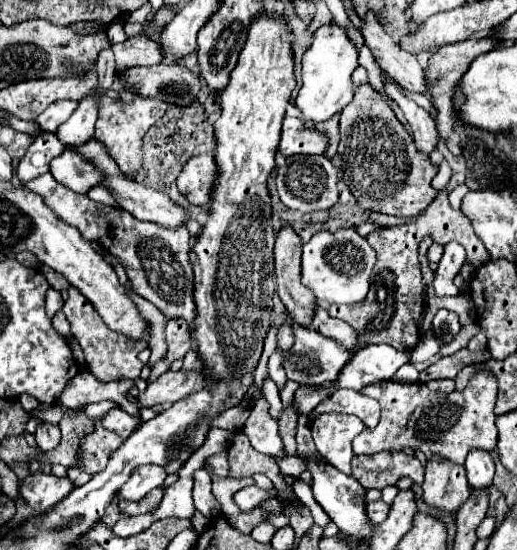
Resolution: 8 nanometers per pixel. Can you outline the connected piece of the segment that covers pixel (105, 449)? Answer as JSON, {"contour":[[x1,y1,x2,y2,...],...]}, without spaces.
{"contour":[[102,417,94,419,94,431,80,439,80,447,78,447,80,461,78,461,78,467,84,469,88,475,96,475,100,469,106,467,110,455,123,442,124,439,119,435,102,427]]}

